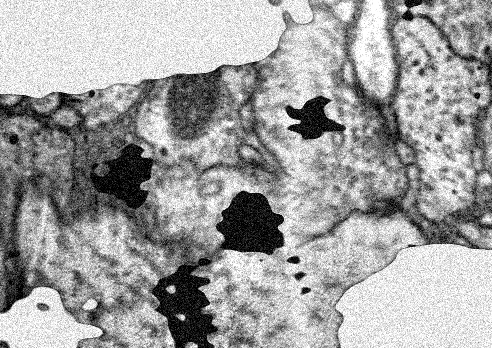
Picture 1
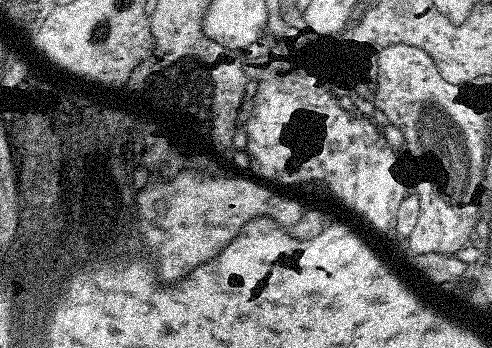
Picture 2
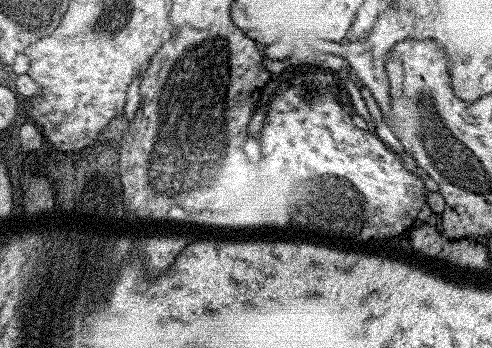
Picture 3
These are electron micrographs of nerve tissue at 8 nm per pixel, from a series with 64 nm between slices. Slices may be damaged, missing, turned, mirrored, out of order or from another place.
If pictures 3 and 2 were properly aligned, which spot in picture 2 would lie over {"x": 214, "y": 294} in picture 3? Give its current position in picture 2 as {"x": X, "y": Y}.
{"x": 226, "y": 308}

